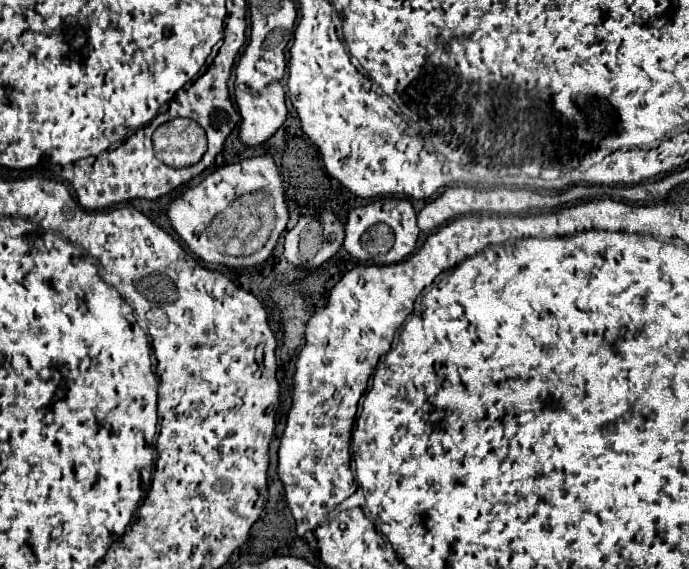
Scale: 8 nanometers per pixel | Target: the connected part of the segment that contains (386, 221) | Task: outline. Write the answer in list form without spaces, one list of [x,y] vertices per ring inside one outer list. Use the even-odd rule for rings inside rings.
[[[377,199],[367,205],[355,207],[347,217],[343,249],[347,249],[349,255],[355,259],[375,261],[377,265],[397,263],[415,249],[419,235],[415,217],[417,211],[407,199]]]

